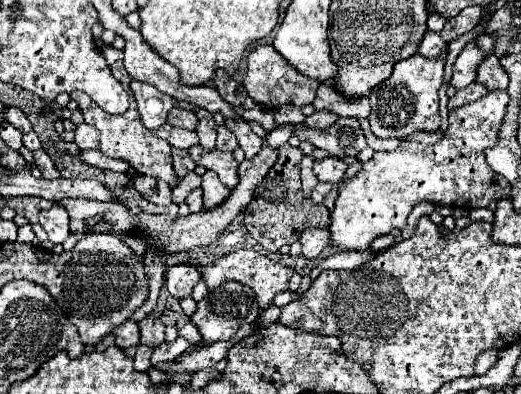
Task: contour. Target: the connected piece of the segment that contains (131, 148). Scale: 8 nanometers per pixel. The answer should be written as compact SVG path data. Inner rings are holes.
M116 61L116 63L112 65L112 73L114 73L114 77L126 87L126 91L128 91L128 95L130 95L130 109L128 109L126 113L122 113L122 115L110 115L110 113L102 111L102 109L100 109L96 103L92 103L92 99L90 99L86 93L82 93L82 91L72 91L72 93L70 93L70 97L80 105L82 113L84 113L84 121L86 121L88 125L94 125L94 127L100 131L100 151L102 151L104 155L108 155L108 157L126 161L126 163L128 163L132 169L136 169L140 175L150 175L150 177L154 177L154 179L166 181L168 185L176 187L176 185L180 183L180 179L176 177L176 173L174 173L174 169L172 169L172 155L170 155L170 149L172 149L172 147L170 147L164 139L156 137L152 131L148 131L148 129L142 125L140 115L138 115L138 111L136 111L134 95L132 95L132 91L130 91L130 81L132 81L132 79L128 79L128 73L124 71L124 65L122 65L120 61Z

